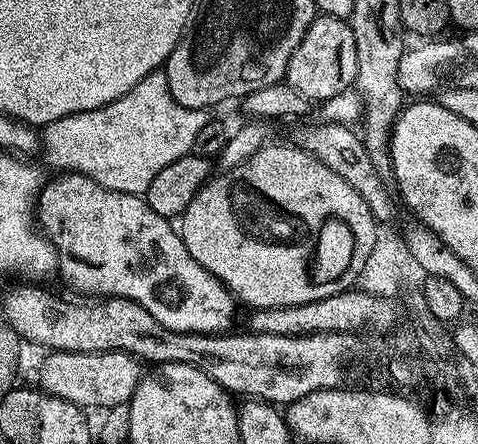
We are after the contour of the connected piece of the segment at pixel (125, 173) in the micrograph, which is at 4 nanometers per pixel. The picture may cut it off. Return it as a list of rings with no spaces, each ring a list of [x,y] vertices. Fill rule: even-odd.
[[[156,71],[145,75],[141,83],[137,83],[128,93],[121,95],[121,99],[105,107],[65,115],[49,123],[42,130],[41,139],[45,145],[47,143],[52,163],[60,165],[58,167],[60,170],[80,173],[93,179],[101,187],[118,193],[143,195],[146,194],[149,183],[153,183],[153,178],[165,167],[169,167],[169,163],[191,152],[193,139],[197,139],[201,127],[205,127],[207,120],[209,120],[208,110],[181,107],[181,103],[177,103],[169,91],[166,72]]]

